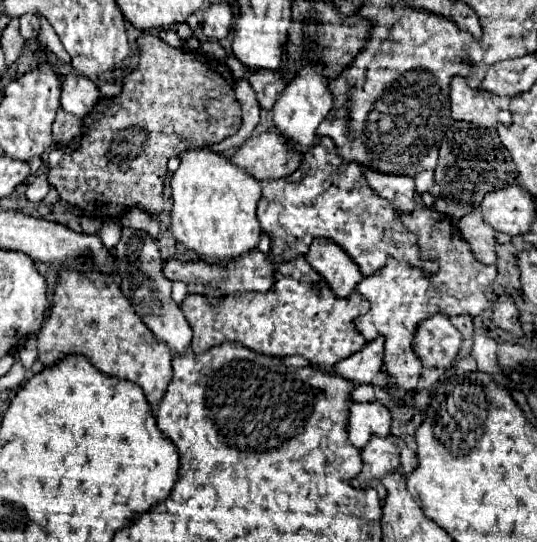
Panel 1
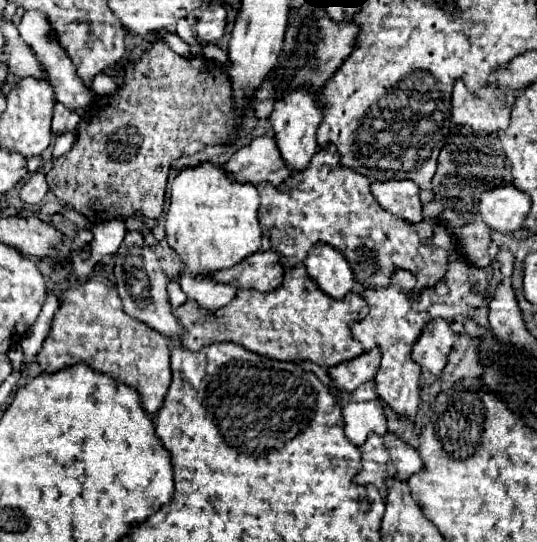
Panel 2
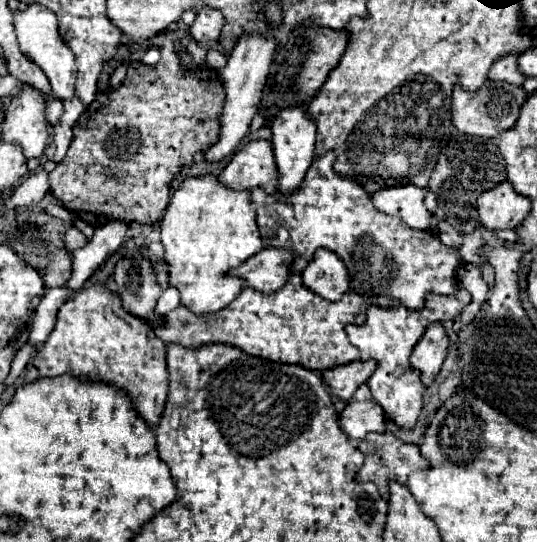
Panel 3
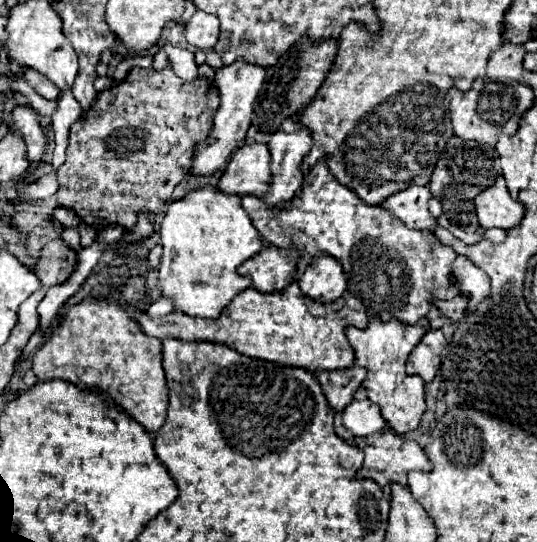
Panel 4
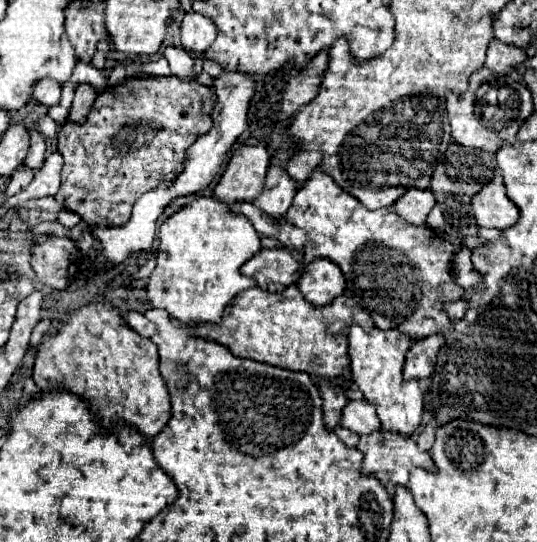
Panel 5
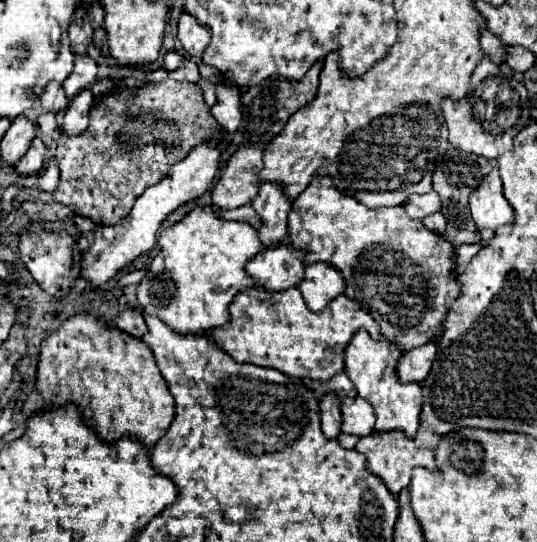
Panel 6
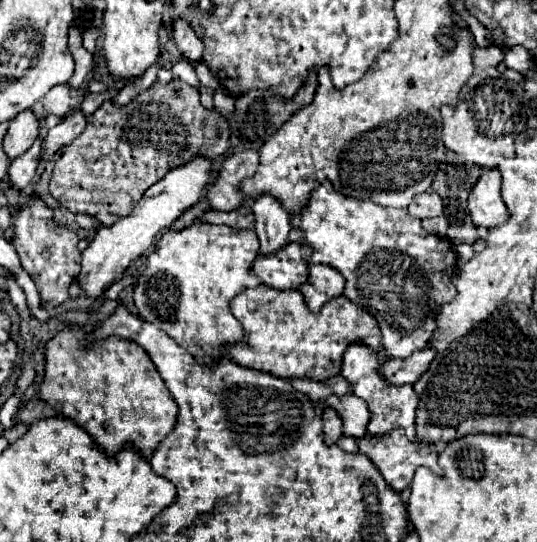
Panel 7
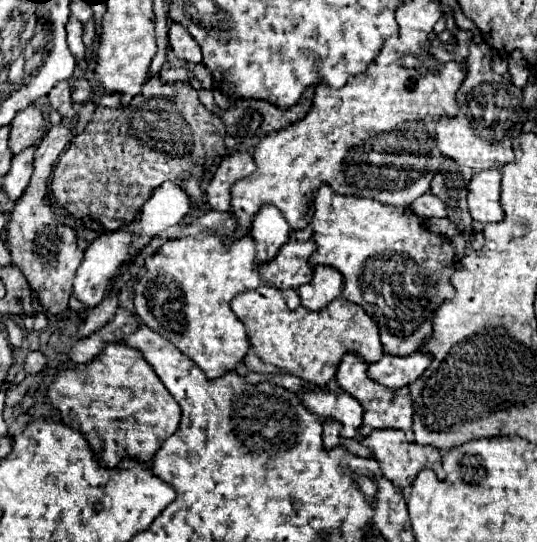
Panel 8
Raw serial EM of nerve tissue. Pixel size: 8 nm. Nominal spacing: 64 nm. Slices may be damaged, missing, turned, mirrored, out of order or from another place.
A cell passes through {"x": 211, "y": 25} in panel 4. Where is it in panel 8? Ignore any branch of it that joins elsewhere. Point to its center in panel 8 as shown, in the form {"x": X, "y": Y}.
{"x": 183, "y": 47}

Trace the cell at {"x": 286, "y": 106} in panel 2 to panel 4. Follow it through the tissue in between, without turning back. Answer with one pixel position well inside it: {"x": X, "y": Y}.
{"x": 289, "y": 146}

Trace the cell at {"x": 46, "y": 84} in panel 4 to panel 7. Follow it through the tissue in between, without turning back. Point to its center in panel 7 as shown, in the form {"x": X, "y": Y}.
{"x": 57, "y": 101}

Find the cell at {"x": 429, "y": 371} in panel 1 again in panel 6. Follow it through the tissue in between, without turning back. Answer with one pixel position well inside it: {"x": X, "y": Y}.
{"x": 414, "y": 367}

